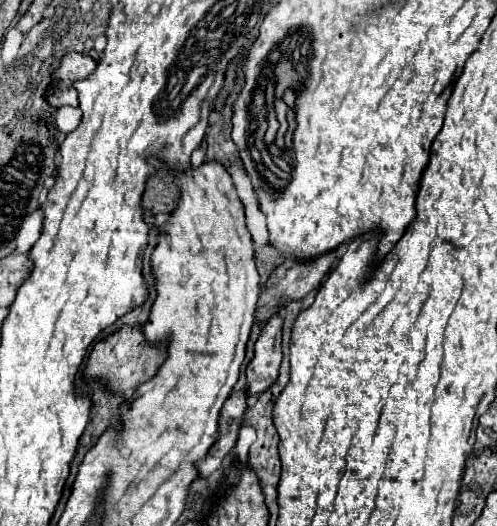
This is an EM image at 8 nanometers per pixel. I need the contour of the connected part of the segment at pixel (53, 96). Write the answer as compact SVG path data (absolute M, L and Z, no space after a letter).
M65 54L61 58L59 68L53 74L53 82L45 92L45 100L49 106L59 108L59 106L77 106L77 92L73 88L73 82L87 78L95 70L95 60L87 54Z

